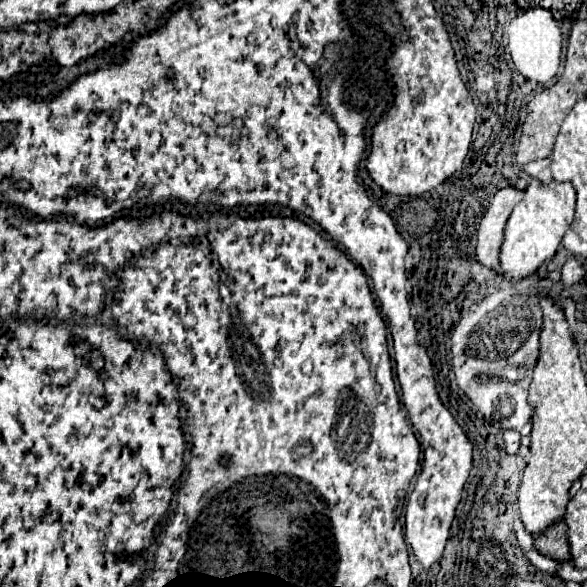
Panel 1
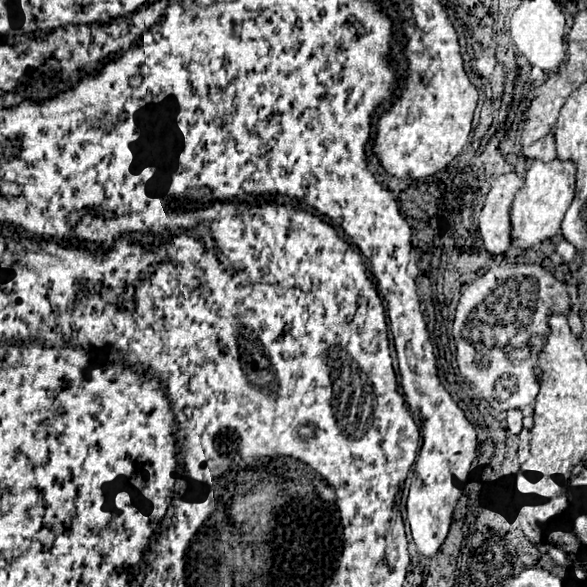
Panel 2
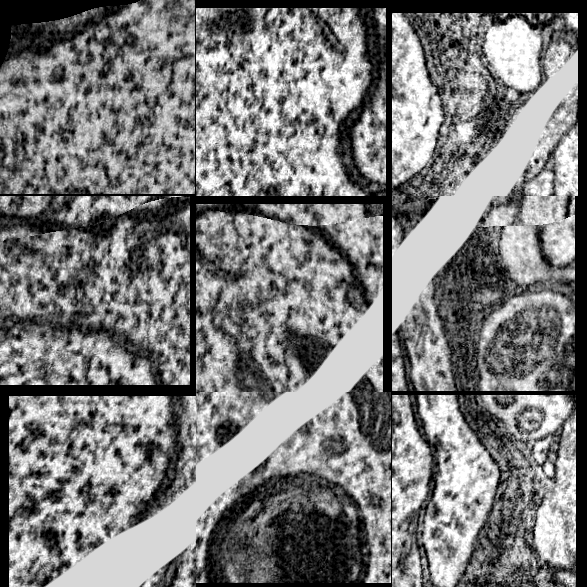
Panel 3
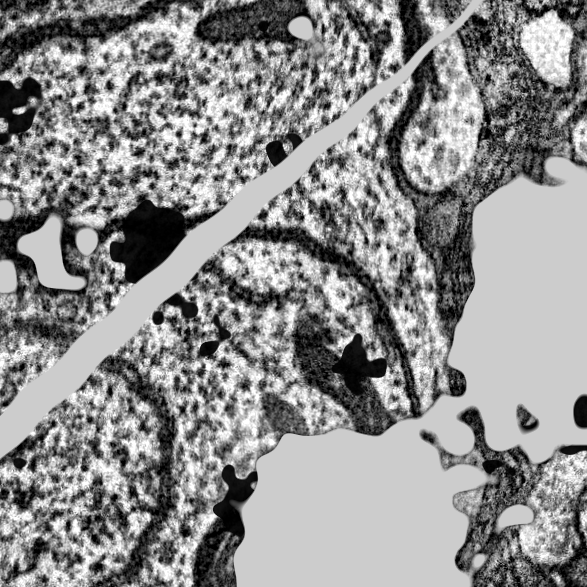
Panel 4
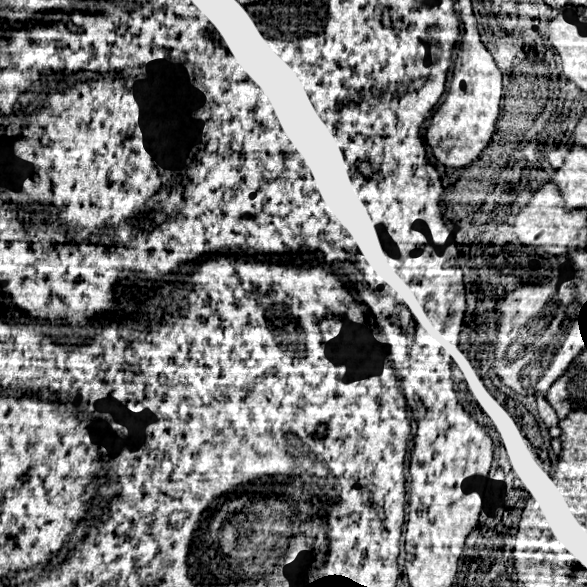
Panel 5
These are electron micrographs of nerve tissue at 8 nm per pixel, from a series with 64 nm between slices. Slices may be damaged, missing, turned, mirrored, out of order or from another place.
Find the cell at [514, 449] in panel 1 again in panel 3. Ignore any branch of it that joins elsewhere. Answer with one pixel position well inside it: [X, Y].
[542, 448]

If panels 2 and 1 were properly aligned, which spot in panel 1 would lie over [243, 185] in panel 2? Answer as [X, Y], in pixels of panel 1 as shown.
[244, 200]

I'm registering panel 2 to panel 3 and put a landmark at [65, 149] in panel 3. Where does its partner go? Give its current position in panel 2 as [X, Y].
[86, 171]

